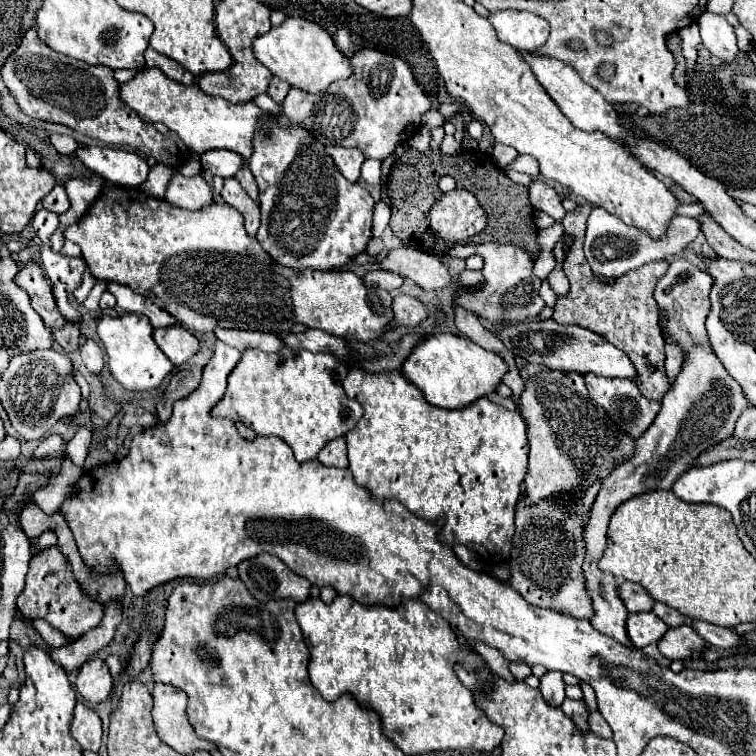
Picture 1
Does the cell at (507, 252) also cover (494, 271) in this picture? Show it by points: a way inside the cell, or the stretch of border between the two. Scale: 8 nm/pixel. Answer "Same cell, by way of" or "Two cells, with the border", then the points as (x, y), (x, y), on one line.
Same cell, by way of (502, 262)

